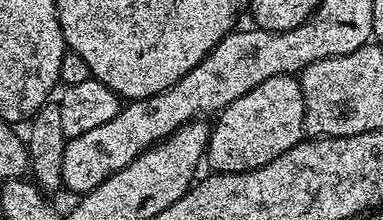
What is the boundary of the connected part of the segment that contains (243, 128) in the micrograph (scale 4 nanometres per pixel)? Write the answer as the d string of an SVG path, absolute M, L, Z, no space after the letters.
M279 75L262 81L262 85L254 85L250 93L238 97L238 101L219 112L214 122L206 152L206 163L212 166L209 168L213 172L253 171L266 166L305 138L304 98L299 78Z

